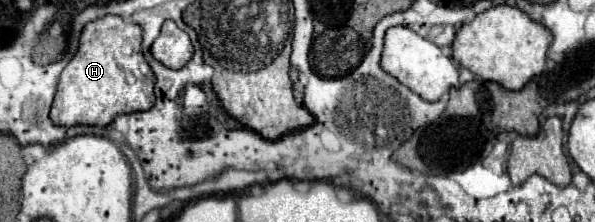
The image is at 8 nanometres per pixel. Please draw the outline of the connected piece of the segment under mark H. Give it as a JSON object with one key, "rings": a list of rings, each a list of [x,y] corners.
{"rings":[[[105,16],[95,22],[89,22],[83,28],[79,50],[77,50],[75,58],[67,64],[67,68],[61,72],[49,118],[59,126],[85,124],[85,126],[103,128],[103,126],[111,124],[113,118],[119,114],[149,110],[155,102],[153,86],[155,86],[155,76],[141,54],[141,28],[133,22],[123,20],[121,16]]]}

